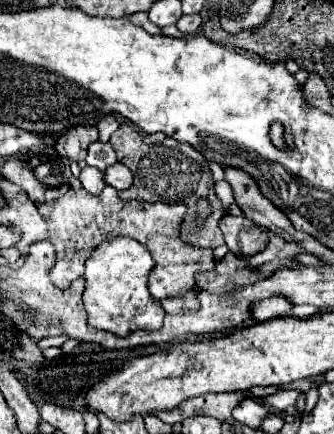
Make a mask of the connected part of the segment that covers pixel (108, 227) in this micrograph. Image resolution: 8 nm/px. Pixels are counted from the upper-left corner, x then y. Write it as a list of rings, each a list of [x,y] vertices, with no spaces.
[[[106,185],[100,195],[90,195],[88,191],[70,189],[62,199],[54,203],[38,205],[42,217],[48,221],[48,231],[52,233],[52,245],[56,249],[56,265],[50,271],[50,277],[54,285],[68,287],[74,279],[78,279],[84,273],[84,263],[90,257],[92,249],[102,243],[104,239],[110,239],[114,235],[124,235],[138,239],[148,247],[156,261],[156,269],[152,269],[148,279],[148,289],[154,299],[182,298],[196,289],[196,273],[198,271],[210,271],[216,263],[212,257],[202,257],[198,261],[182,261],[178,257],[183,250],[183,241],[178,239],[178,225],[186,213],[186,207],[182,203],[136,203],[136,201],[120,201],[114,187]]]

